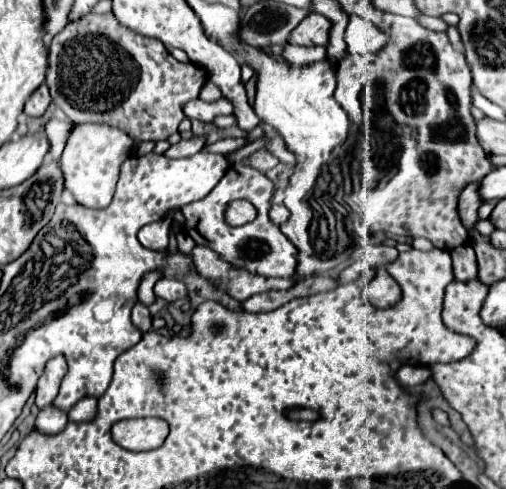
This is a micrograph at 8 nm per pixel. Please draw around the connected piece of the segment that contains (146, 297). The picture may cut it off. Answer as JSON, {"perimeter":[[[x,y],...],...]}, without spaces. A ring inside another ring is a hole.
{"perimeter":[[[151,270],[151,272],[147,272],[147,274],[143,274],[143,278],[141,278],[141,284],[139,284],[139,300],[143,302],[143,304],[153,304],[155,302],[155,294],[153,294],[153,286],[155,286],[155,282],[159,280],[163,276],[163,272],[161,270]]]}

